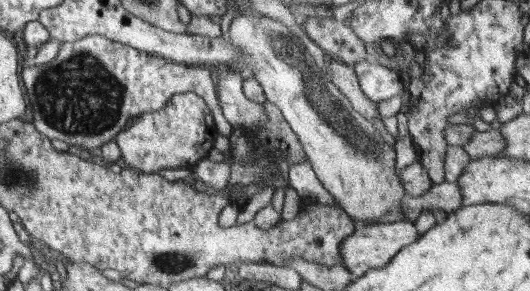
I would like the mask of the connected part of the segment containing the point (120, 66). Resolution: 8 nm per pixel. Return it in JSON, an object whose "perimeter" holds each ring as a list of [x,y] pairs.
{"perimeter":[[[88,34],[75,42],[63,42],[58,54],[50,62],[39,65],[29,63],[22,70],[24,88],[28,94],[32,123],[36,130],[51,140],[62,140],[69,145],[95,148],[115,140],[116,135],[128,124],[128,118],[142,113],[159,111],[177,94],[194,92],[200,95],[216,118],[216,126],[221,135],[229,137],[232,127],[227,124],[220,108],[219,91],[213,72],[198,66],[189,66],[164,59],[154,53],[146,53],[136,47],[108,39],[107,36]]]}

